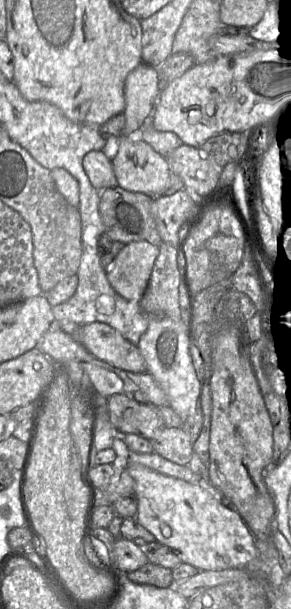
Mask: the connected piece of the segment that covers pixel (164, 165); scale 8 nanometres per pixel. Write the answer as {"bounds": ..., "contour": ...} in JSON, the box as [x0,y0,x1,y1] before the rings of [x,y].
{"bounds":[112,137,171,196],"contour":[[[120,137],[118,150],[112,159],[112,165],[118,186],[121,188],[150,196],[161,196],[168,188],[171,169],[167,158],[156,152],[139,137]]]}

